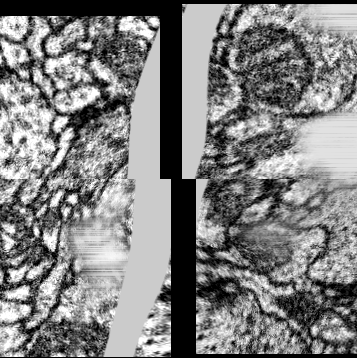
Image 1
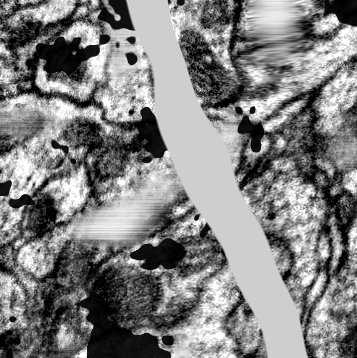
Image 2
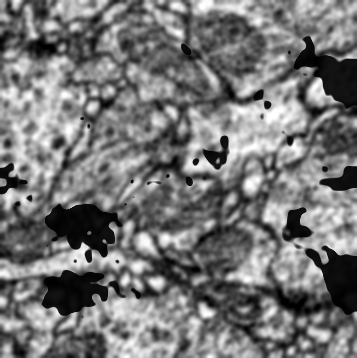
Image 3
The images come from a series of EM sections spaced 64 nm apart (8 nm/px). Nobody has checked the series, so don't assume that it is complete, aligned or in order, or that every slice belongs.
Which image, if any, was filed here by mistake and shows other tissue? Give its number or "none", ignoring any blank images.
2

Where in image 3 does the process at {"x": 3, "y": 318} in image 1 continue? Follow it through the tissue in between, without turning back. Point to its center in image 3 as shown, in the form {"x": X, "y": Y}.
{"x": 43, "y": 317}

